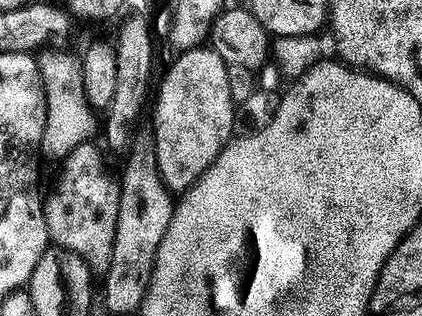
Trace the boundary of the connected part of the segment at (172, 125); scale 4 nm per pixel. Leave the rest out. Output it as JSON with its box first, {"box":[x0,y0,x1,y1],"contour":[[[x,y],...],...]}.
{"box":[150,47,236,191],"contour":[[[210,47],[186,49],[179,54],[180,57],[164,73],[164,79],[154,93],[156,110],[152,113],[150,128],[152,137],[156,140],[156,158],[158,171],[166,183],[169,191],[183,191],[200,178],[218,159],[224,146],[232,140],[234,134],[232,124],[236,110],[230,95],[230,79],[228,78],[228,64],[219,57]]]}

